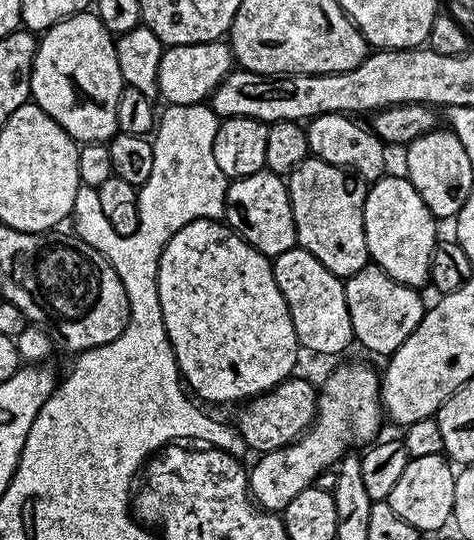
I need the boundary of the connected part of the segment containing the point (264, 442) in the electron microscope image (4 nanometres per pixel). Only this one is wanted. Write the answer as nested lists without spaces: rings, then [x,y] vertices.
[[[292,375],[286,381],[277,383],[277,387],[268,393],[257,395],[238,406],[239,414],[233,420],[233,425],[248,450],[256,449],[259,455],[277,451],[298,441],[314,425],[319,395],[316,386],[311,386],[305,378],[299,376]]]

